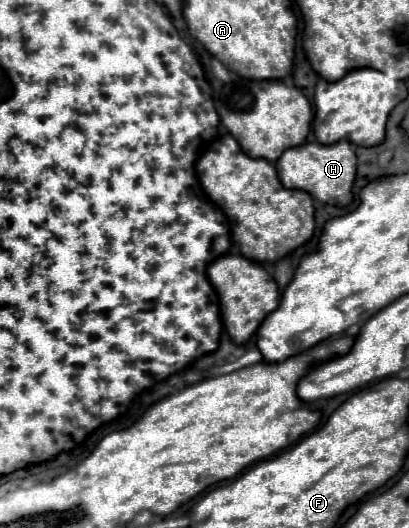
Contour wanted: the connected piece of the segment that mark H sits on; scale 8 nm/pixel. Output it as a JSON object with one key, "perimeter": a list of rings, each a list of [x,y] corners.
{"perimeter":[[[341,140],[331,146],[323,144],[301,144],[297,148],[289,148],[277,160],[279,180],[285,188],[303,190],[323,204],[347,206],[353,202],[353,182],[357,174],[357,156],[347,140]]]}

